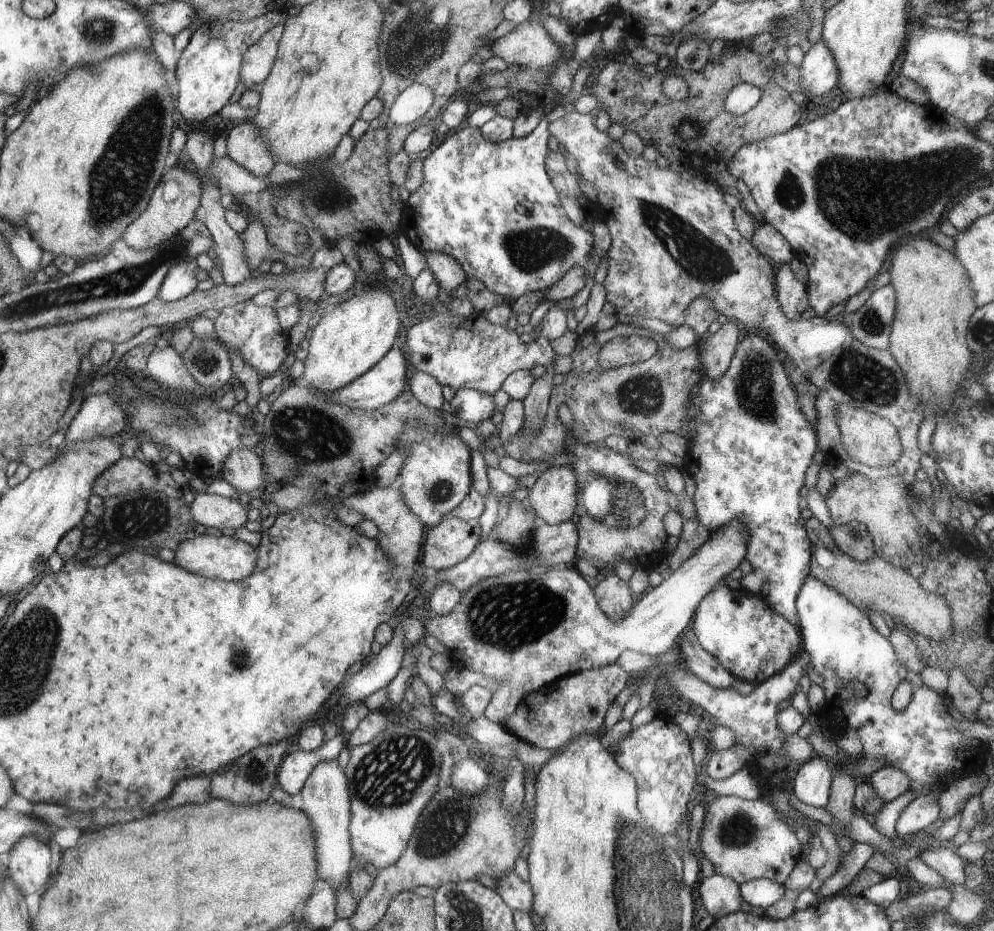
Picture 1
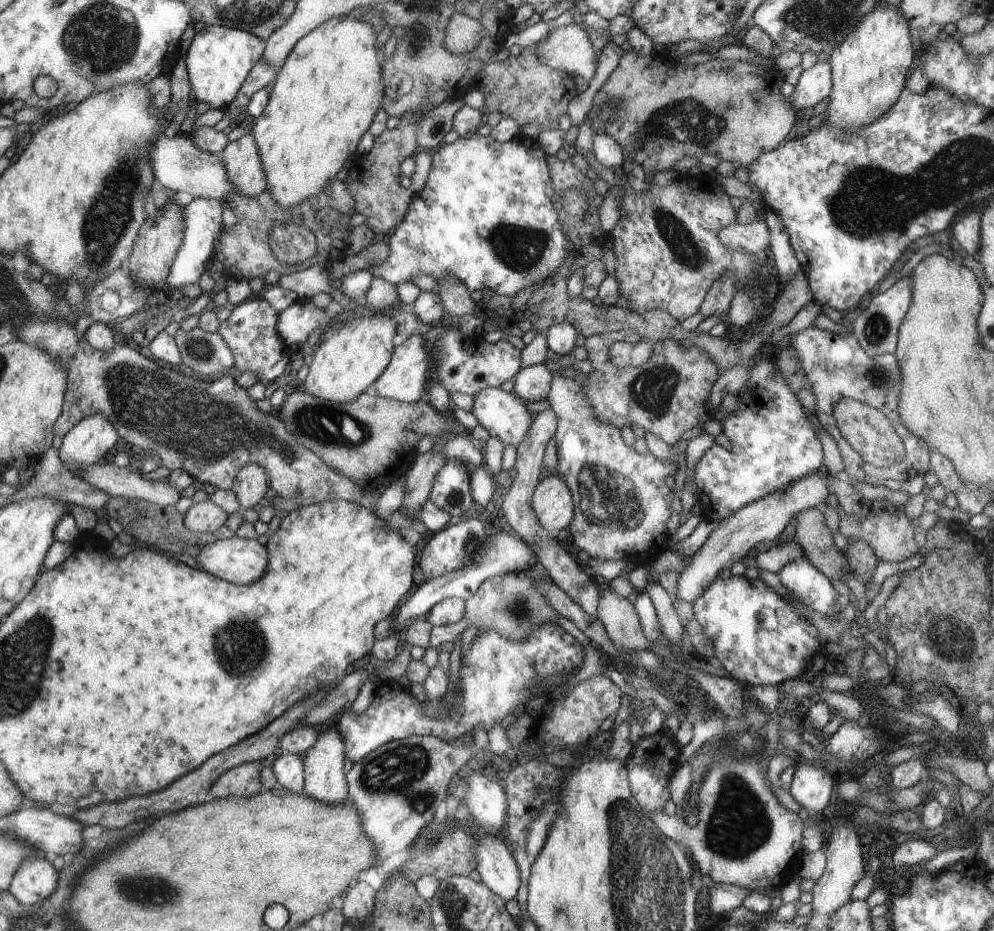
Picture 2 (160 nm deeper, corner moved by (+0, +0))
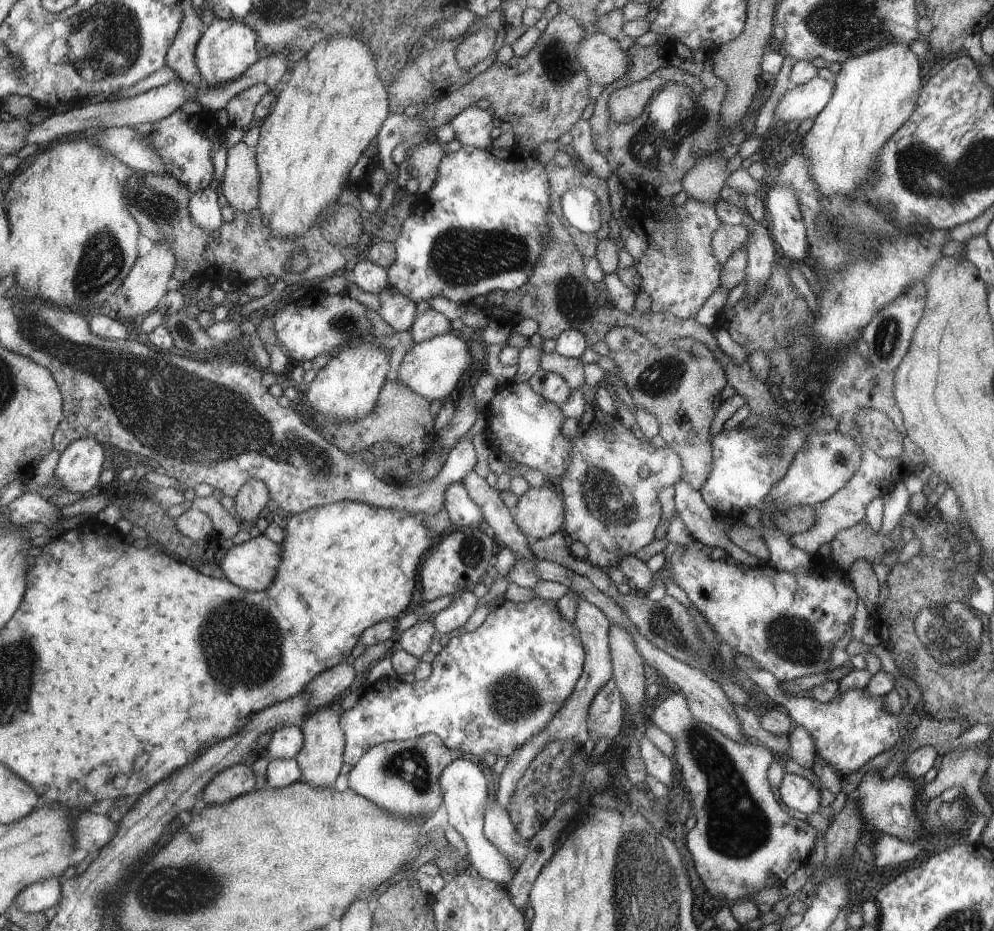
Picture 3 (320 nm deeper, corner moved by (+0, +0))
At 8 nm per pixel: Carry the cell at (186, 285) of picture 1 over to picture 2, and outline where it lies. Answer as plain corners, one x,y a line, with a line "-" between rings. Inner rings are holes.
196,197
183,208
183,239
178,249
176,258
171,264
171,269
166,279
167,285
180,290
185,284
192,284
199,280
201,274
213,264
211,255
214,250
214,242
220,236
224,224
222,211
226,204
218,199

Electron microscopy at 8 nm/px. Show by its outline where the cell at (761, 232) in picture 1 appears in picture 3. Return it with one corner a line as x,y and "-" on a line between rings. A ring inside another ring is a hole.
744,222
739,226
726,224
720,226
719,231
714,234
714,240
711,242
711,247
716,258
719,259
720,265
723,266
730,259
734,250
740,250
740,248
747,250
748,238
750,237
748,226
745,226

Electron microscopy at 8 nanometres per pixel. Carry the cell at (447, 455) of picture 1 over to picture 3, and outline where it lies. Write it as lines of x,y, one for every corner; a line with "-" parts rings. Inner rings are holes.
463,482
452,483
442,492
442,507
448,512
452,528
462,529
477,525
488,527
484,521
483,510
468,495

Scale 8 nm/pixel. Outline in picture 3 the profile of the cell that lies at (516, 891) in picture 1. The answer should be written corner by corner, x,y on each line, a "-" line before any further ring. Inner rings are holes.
466,756
456,758
440,776
440,790
444,794
442,806
448,814
448,827
453,827
464,838
465,854
476,874
490,882
496,882
498,886
510,886
517,871
512,870
508,856
502,854
484,835
484,814
490,794
488,788
493,784
489,784
482,770
483,764
479,761

